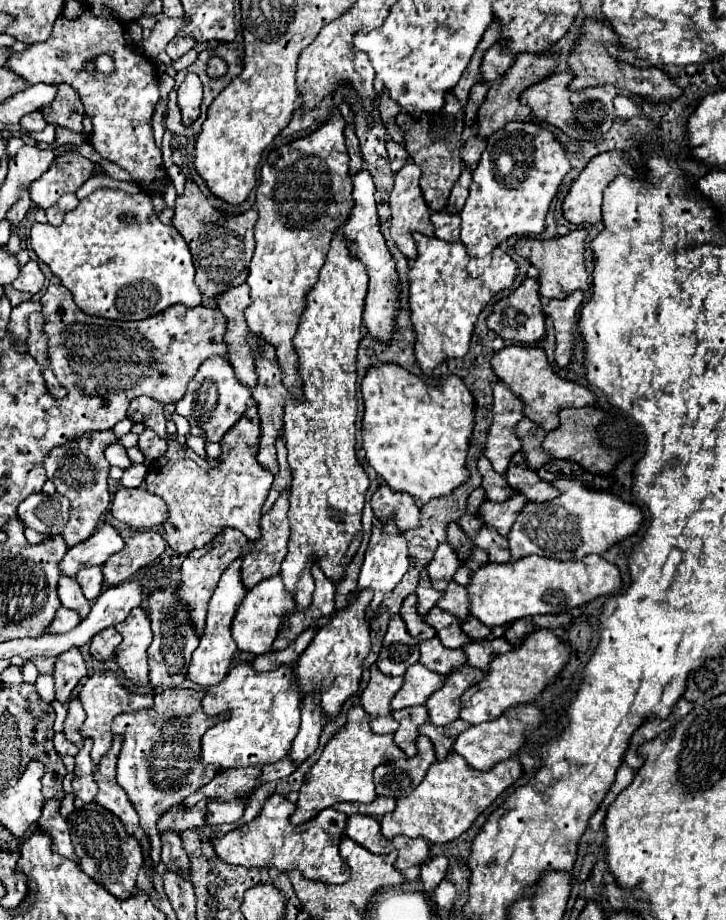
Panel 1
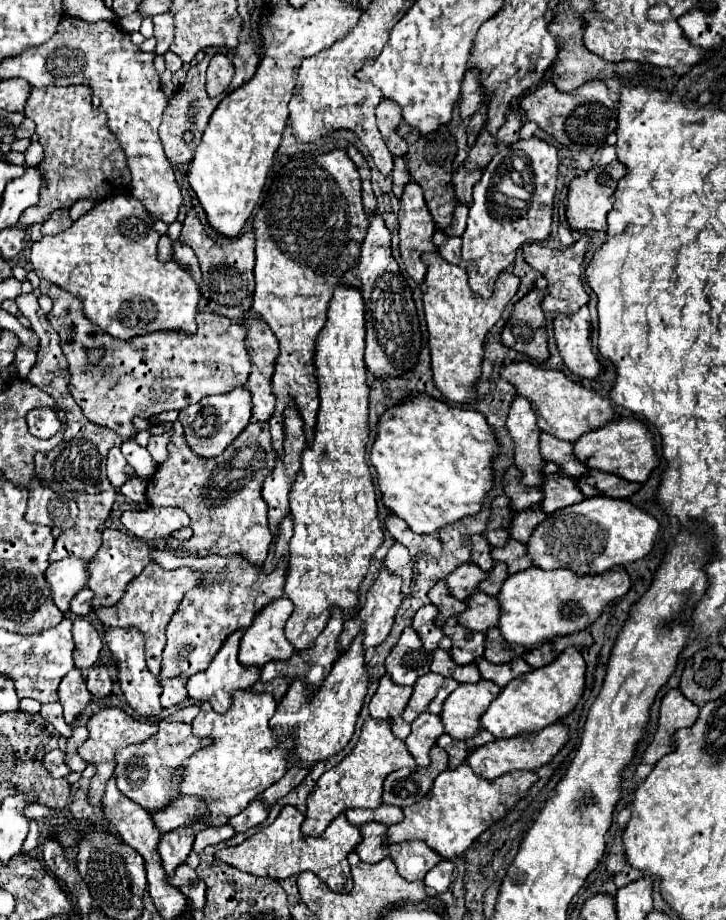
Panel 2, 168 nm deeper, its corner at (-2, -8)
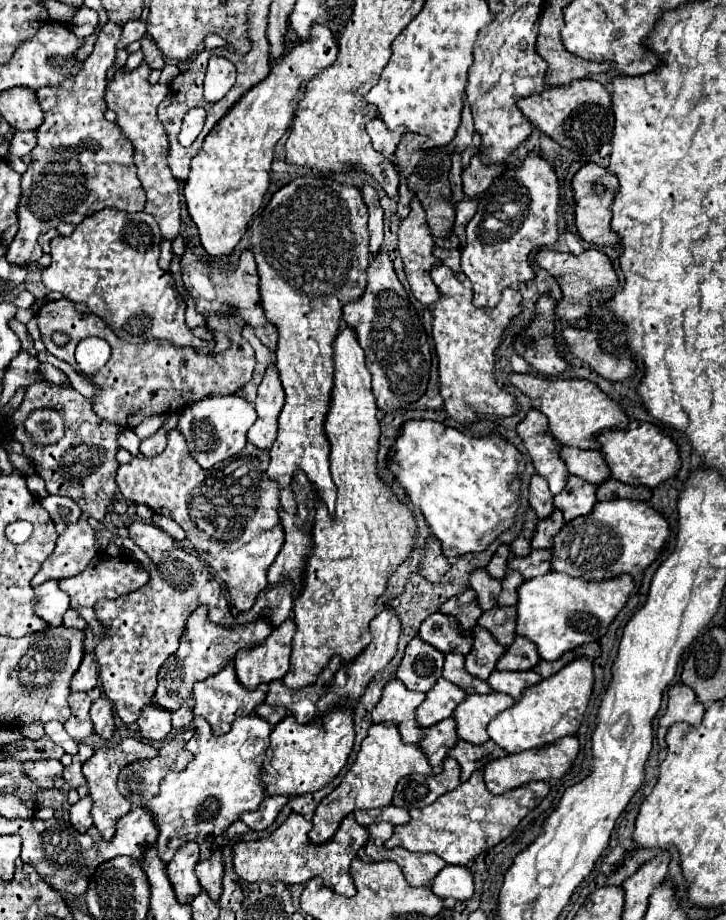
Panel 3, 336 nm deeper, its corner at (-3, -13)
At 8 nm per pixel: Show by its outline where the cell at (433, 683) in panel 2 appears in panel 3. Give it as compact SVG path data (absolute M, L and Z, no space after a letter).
M440 677L436 685L426 693L424 703L416 709L416 721L420 727L430 727L452 715L456 705L466 697L466 693L454 683Z

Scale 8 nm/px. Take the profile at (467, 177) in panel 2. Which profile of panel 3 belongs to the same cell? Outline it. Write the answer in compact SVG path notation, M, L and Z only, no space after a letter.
M464 197L462 201L458 201L456 205L456 221L454 221L454 233L460 237L460 243L464 245L464 227L468 225L468 221L474 217L476 207L478 207L478 197L470 199Z

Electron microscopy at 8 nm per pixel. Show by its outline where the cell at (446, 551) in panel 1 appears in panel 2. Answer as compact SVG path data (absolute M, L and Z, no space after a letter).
M467 562L467 564L461 564L459 568L455 568L447 576L445 582L447 582L451 594L455 594L455 598L467 600L467 598L471 598L471 594L477 592L477 586L479 586L479 582L483 582L483 578L485 578L485 572L477 564Z

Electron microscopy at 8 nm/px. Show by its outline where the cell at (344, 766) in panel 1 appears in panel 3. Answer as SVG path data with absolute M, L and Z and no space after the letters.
M392 723L372 725L368 729L368 737L362 741L356 763L348 769L342 783L318 803L316 813L312 817L312 829L308 833L310 841L312 843L328 841L336 833L340 821L356 809L376 809L376 807L390 805L398 779L404 775L414 775L414 773L422 773L422 775L432 773L432 769L430 769L424 753L418 749L418 745L402 743L398 727Z

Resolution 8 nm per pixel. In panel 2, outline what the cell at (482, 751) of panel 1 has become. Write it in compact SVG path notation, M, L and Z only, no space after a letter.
M557 722L557 724L543 728L537 734L523 734L523 736L515 736L509 740L495 740L481 748L475 748L471 752L471 756L467 758L467 764L473 768L475 774L479 774L481 778L487 778L487 780L499 778L513 770L537 770L537 768L549 764L555 758L555 754L563 748L563 744L567 744L567 740L569 740L567 728L561 722Z

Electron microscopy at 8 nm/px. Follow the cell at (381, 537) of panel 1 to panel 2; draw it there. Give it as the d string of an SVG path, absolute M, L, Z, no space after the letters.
M387 568L381 570L379 578L375 580L375 584L371 586L371 590L367 592L365 606L359 610L359 614L353 620L345 622L345 628L343 628L341 638L339 638L339 654L343 654L351 646L351 642L353 642L353 638L357 634L363 634L363 648L365 650L379 646L389 636L389 632L393 628L395 614L397 614L397 610L401 606L401 586L403 586L403 580L399 576L391 574Z

